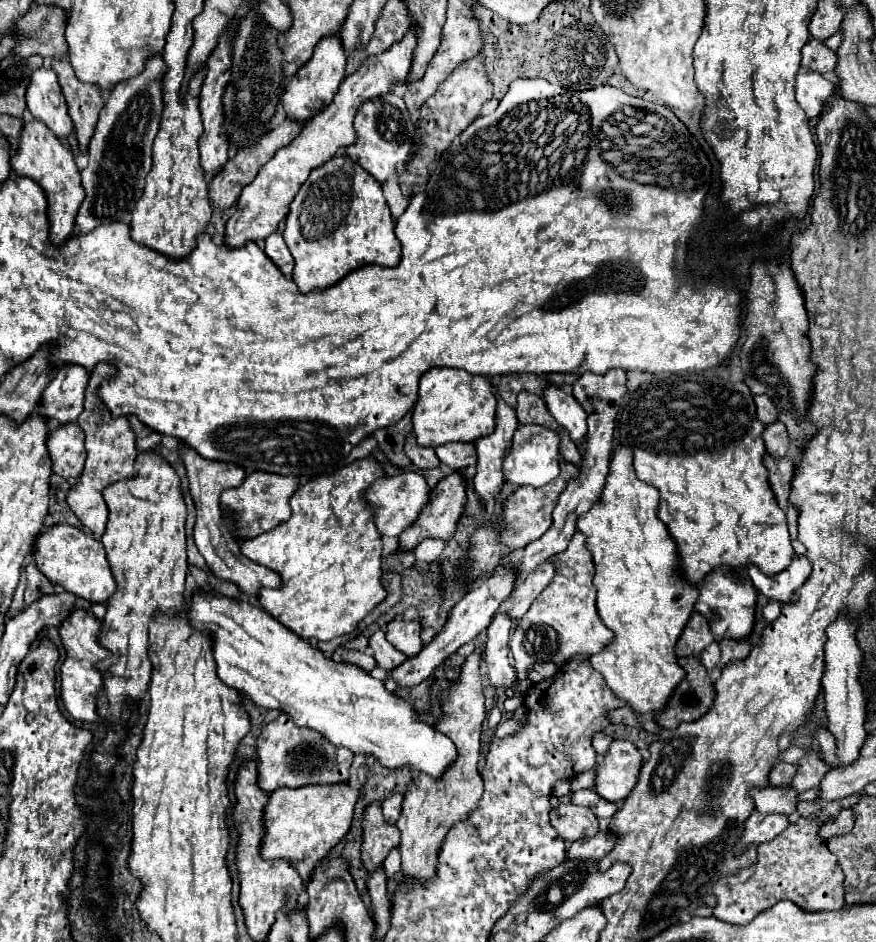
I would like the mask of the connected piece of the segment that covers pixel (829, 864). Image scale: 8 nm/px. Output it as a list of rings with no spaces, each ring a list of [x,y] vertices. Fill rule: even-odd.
[[[800,819],[796,825],[790,825],[784,833],[780,833],[774,841],[764,843],[758,847],[758,859],[752,867],[742,869],[734,875],[726,875],[716,885],[712,885],[712,895],[716,897],[716,907],[714,917],[726,923],[736,923],[736,925],[746,925],[750,923],[758,913],[764,909],[770,909],[778,901],[792,901],[804,911],[818,913],[818,911],[838,911],[844,907],[844,873],[836,861],[836,857],[828,851],[826,843],[818,837],[818,821],[816,819]]]

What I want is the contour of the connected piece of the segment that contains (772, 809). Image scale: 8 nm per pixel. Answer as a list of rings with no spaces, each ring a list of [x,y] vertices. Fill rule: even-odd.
[[[780,785],[780,787],[760,787],[760,789],[752,789],[752,799],[756,805],[758,813],[780,813],[780,815],[790,815],[796,811],[798,803],[800,803],[800,795],[796,793],[796,789],[792,789],[792,785]]]

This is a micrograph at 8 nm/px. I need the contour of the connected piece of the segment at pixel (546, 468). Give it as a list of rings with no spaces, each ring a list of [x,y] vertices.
[[[520,425],[512,437],[510,453],[504,457],[504,463],[502,463],[504,481],[518,487],[520,485],[544,487],[546,483],[554,481],[560,475],[560,461],[562,461],[558,445],[560,445],[560,439],[554,431],[544,429],[540,425]]]

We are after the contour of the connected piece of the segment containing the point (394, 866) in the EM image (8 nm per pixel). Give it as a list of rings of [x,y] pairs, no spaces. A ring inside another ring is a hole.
[[[398,847],[392,849],[392,853],[388,853],[388,857],[384,859],[384,869],[386,869],[388,877],[394,877],[400,871],[400,853],[398,853]]]

